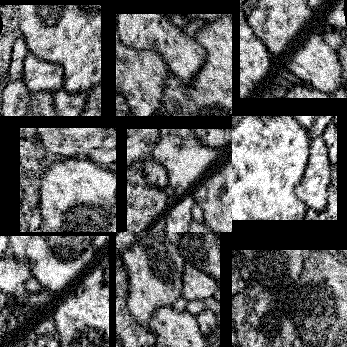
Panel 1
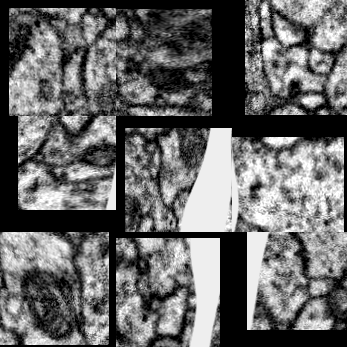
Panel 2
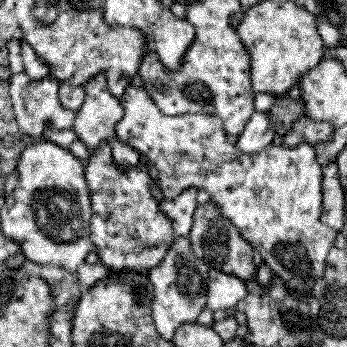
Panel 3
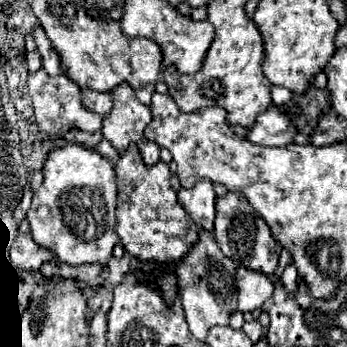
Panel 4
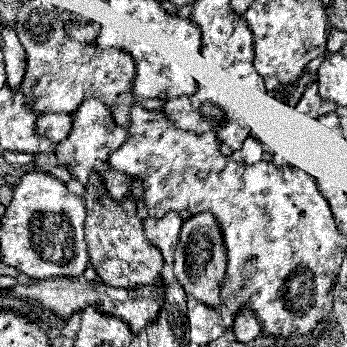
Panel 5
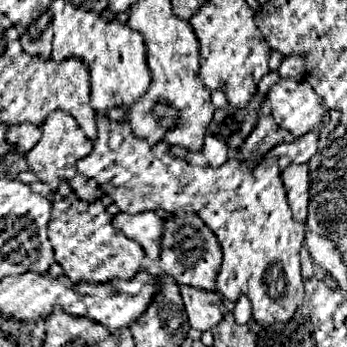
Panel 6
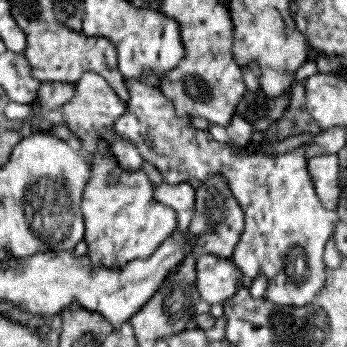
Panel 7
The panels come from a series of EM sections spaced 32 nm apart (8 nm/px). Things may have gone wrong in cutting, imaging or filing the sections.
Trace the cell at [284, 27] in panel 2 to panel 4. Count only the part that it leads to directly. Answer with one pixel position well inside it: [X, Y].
[50, 64]

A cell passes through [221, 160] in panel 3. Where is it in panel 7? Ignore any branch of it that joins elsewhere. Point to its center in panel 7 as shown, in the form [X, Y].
[284, 233]

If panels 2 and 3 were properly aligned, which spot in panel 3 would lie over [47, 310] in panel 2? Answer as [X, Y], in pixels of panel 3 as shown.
[50, 216]

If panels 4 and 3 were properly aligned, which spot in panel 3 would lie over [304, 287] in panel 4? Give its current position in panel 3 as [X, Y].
[281, 292]

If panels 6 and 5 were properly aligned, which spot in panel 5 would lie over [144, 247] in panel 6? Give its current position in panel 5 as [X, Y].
[165, 253]

